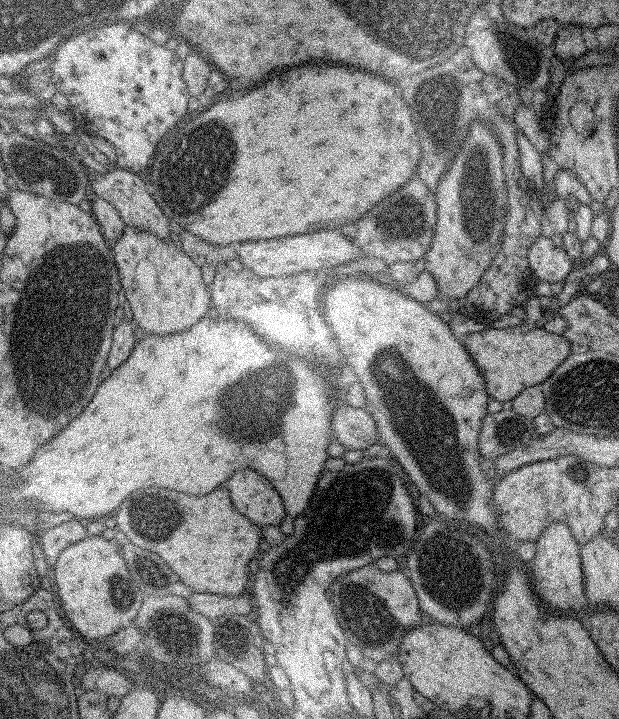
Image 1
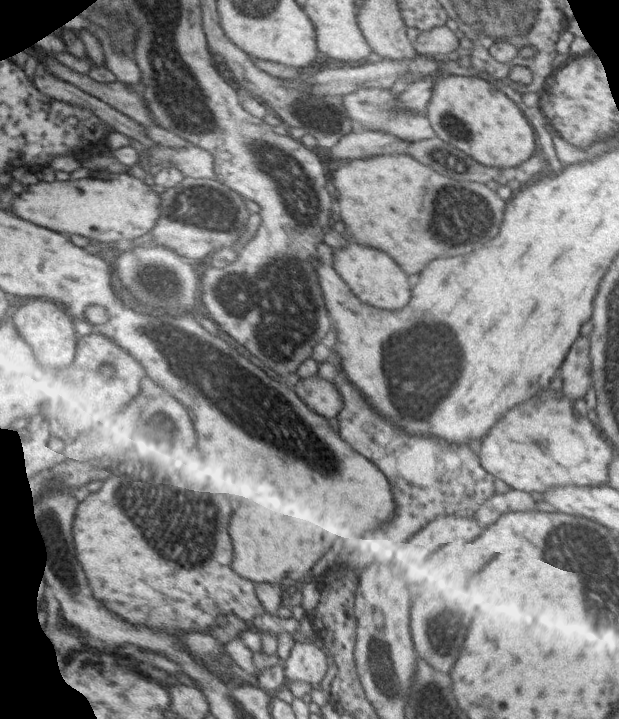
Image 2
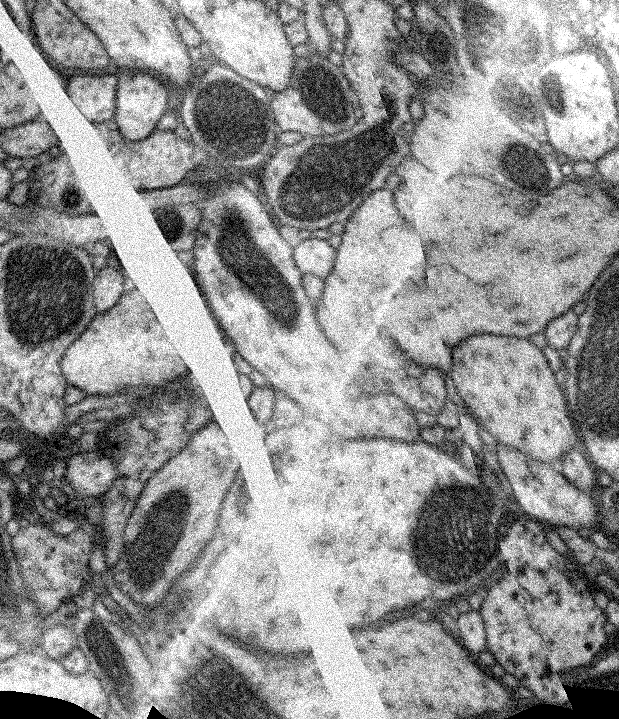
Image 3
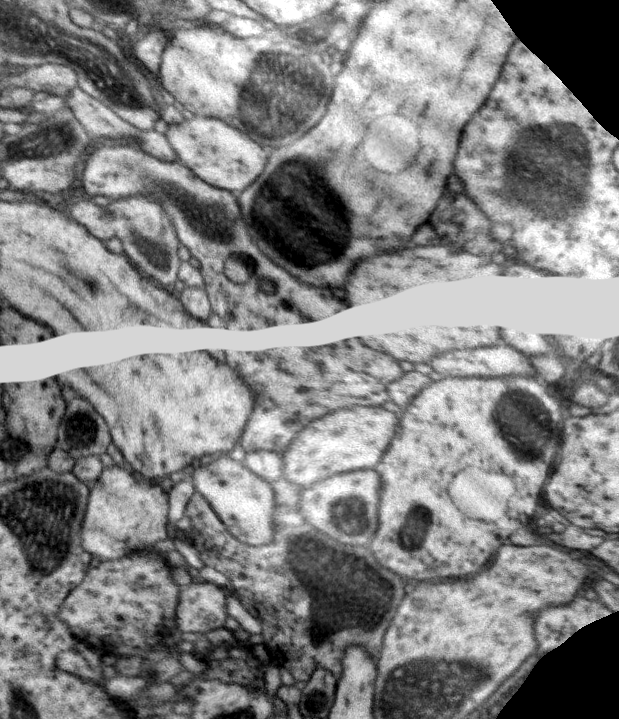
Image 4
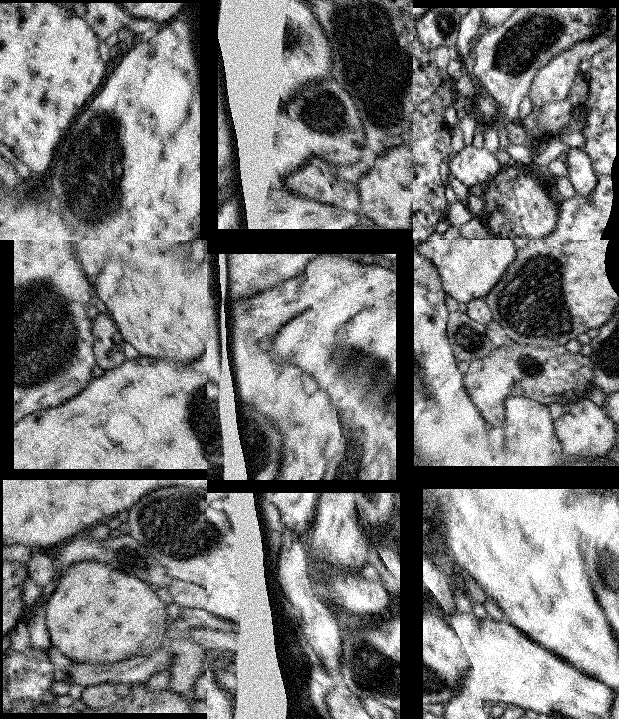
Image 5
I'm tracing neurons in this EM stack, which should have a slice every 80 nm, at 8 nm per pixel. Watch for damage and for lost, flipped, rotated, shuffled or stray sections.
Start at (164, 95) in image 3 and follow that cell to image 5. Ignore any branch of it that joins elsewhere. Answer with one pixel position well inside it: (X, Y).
(528, 428)

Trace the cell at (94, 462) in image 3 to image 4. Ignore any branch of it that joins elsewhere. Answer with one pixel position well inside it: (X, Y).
(202, 608)

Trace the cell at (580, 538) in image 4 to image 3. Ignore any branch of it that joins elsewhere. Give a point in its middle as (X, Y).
(470, 627)

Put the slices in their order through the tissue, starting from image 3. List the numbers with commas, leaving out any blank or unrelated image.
3, 1, 2, 5, 4

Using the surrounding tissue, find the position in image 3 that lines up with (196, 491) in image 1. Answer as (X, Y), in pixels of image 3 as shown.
(475, 177)

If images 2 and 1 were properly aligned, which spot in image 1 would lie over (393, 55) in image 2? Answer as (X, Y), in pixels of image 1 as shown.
(141, 679)

